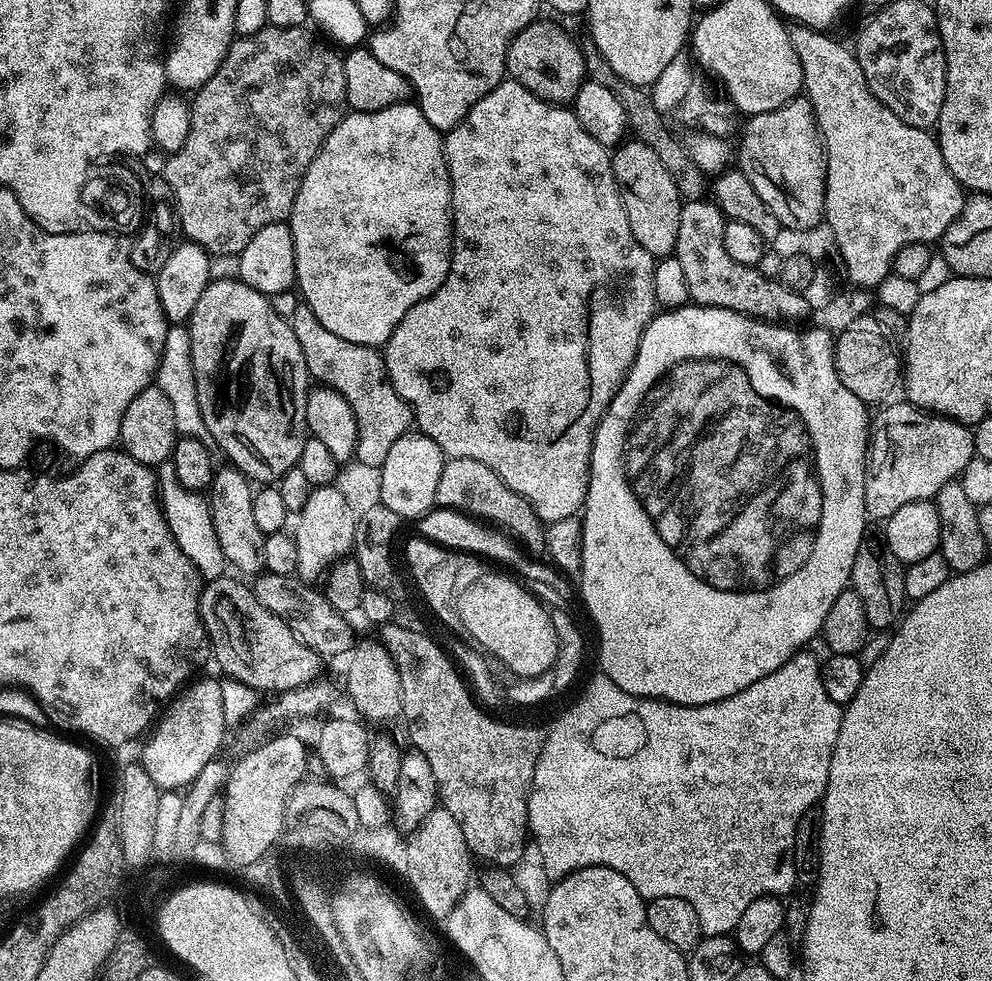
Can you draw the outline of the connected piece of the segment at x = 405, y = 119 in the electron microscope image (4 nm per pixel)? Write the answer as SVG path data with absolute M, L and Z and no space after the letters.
M415 102L395 104L386 110L377 112L352 112L345 115L340 125L326 137L318 150L314 162L310 162L310 170L302 178L302 186L298 186L298 194L294 198L292 214L286 223L292 230L294 238L294 254L296 255L296 283L303 303L314 310L314 318L330 330L330 334L338 334L338 338L346 338L346 342L383 346L388 343L390 334L402 322L406 310L418 302L422 302L446 278L452 261L452 187L448 177L448 163L444 157L444 141L442 134L422 114L420 105Z

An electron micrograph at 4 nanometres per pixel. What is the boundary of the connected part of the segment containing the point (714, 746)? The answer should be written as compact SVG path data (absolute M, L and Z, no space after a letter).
M812 650L795 652L782 666L778 666L778 670L774 670L774 674L766 674L766 678L758 678L758 682L754 682L754 686L746 686L746 690L742 690L738 694L734 694L725 700L699 704L698 706L669 704L666 700L650 700L642 696L626 694L626 690L614 686L614 682L606 675L597 674L597 676L590 677L588 685L584 688L584 693L553 722L552 729L550 727L547 729L544 737L544 749L534 770L532 792L528 795L528 830L534 844L536 840L536 848L540 851L540 860L544 863L545 870L552 875L552 878L566 876L569 872L576 872L579 868L594 867L618 870L618 874L622 874L622 878L626 878L630 882L630 886L634 886L634 890L638 890L638 894L643 896L645 901L669 896L670 898L682 898L686 902L690 902L690 906L694 906L694 914L698 914L698 926L704 936L727 936L735 933L738 918L742 918L742 914L746 911L746 906L750 906L750 902L754 902L759 896L784 898L784 895L792 887L796 888L798 884L794 866L796 827L803 816L811 813L823 801L824 791L828 785L828 775L830 774L830 758L834 754L834 746L838 742L838 730L842 726L843 718L843 713L838 712L838 705L830 698L830 694L826 694L826 686L822 686L821 661L819 659L816 661L815 654L808 651Z

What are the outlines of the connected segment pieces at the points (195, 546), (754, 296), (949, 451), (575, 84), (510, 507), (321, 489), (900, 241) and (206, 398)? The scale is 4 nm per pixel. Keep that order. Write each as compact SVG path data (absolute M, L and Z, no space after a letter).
M171 462L159 465L158 495L160 509L164 511L164 518L170 526L170 534L174 534L182 554L186 554L186 558L190 558L192 565L200 571L201 577L205 581L209 581L225 575L226 561L222 554L222 546L218 546L218 534L214 534L214 522L209 501L203 495L190 492L179 484L178 478L175 476L175 466Z
M701 198L681 203L680 217L678 218L678 242L674 255L678 262L682 262L682 271L686 277L686 286L690 286L689 301L701 308L721 308L734 310L743 316L751 316L753 320L762 320L766 324L792 326L795 320L809 319L810 309L806 298L794 290L780 283L779 279L763 276L759 267L742 266L742 262L734 262L726 250L724 241L724 225L726 217L717 204L711 199Z
M891 404L881 407L871 421L870 451L864 473L866 513L879 522L887 522L894 510L906 506L906 502L932 500L942 486L963 474L976 455L969 425L926 412L915 404Z
M537 18L531 24L527 24L508 47L508 66L507 75L511 79L517 80L526 90L530 90L540 100L548 100L551 104L567 105L578 94L580 85L586 79L583 54L579 43L570 35L567 36L556 24L551 24L548 20Z
M448 458L442 466L442 474L438 477L438 494L435 507L453 508L464 512L479 521L487 522L497 529L503 530L520 548L529 553L543 553L545 525L536 516L536 511L518 495L490 466L478 462L474 458Z
M316 486L306 498L306 504L295 517L294 535L298 546L296 575L305 582L317 581L330 563L351 553L354 548L357 511L346 504L343 494L336 486Z
M793 23L789 27L788 33L790 42L794 42L794 54L798 54L798 62L802 62L802 74L804 75L802 92L812 103L812 109L816 115L816 125L820 128L820 139L824 141L824 161L828 165L826 166L823 223L827 225L835 251L837 248L841 258L844 259L844 272L848 275L850 282L848 284L857 289L875 290L888 276L893 275L892 263L903 247L911 244L931 245L932 240L939 241L948 227L960 219L966 203L965 189L961 188L960 183L954 178L954 174L950 174L950 170L942 158L940 141L936 139L935 135L931 131L902 122L902 118L898 118L898 114L894 114L894 110L890 110L890 106L882 106L882 102L878 102L878 98L874 98L874 94L866 82L866 74L862 74L862 66L858 62L855 51L849 45L847 48L846 45L839 44L834 37L828 36L832 34L827 31L808 28L804 24Z
M216 278L206 286L206 290L202 290L202 298L198 298L198 306L194 306L194 314L186 321L186 327L190 334L198 419L212 435L213 442L249 480L279 481L286 470L299 465L302 446L310 435L306 422L310 377L306 354L302 354L302 346L298 338L294 338L291 323L274 310L269 297L246 286L239 278Z

